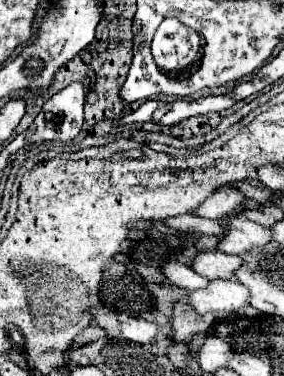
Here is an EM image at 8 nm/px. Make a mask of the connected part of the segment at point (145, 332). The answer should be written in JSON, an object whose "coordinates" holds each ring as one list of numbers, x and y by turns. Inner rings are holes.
{"coordinates":[[121,315,119,325,121,325,121,337,127,341,133,341,133,343,139,343,139,345,153,343,155,333,157,333,155,323,149,323,149,321,139,319,139,317]]}

